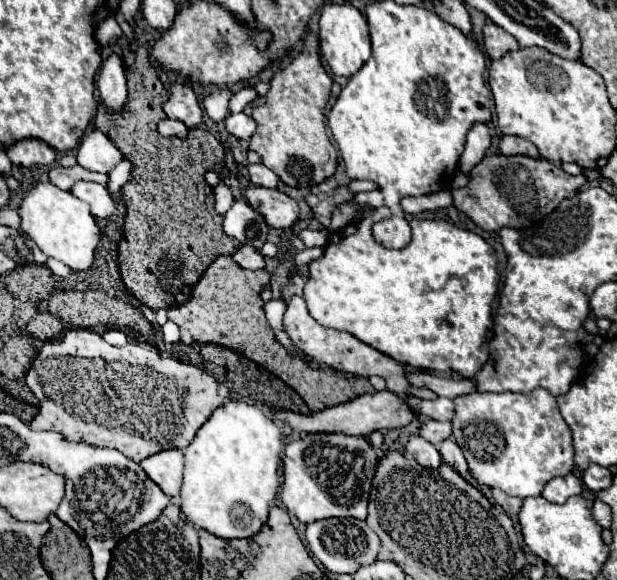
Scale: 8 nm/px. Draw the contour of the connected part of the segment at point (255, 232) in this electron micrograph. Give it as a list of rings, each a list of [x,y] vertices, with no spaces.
[[[244,197],[236,199],[224,215],[224,231],[240,243],[252,245],[254,249],[260,249],[268,239],[268,229],[270,227],[266,225],[264,217],[254,211]]]

